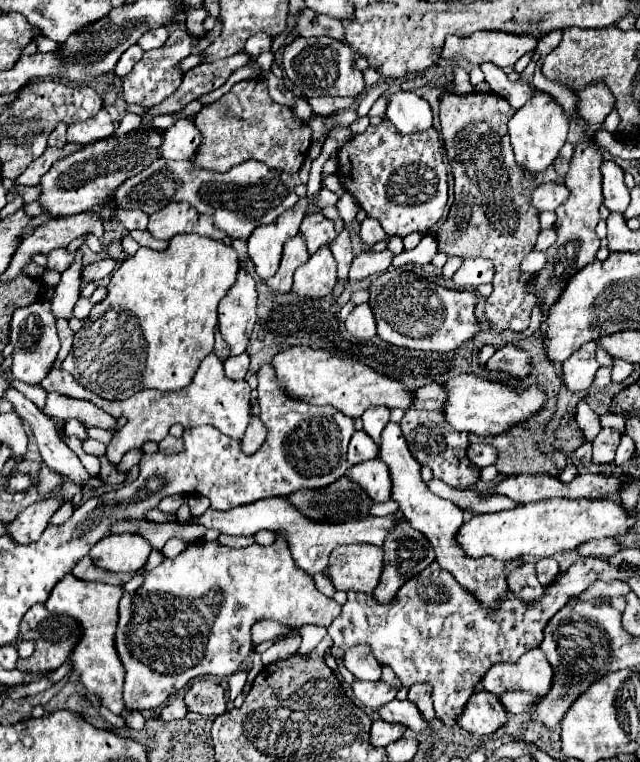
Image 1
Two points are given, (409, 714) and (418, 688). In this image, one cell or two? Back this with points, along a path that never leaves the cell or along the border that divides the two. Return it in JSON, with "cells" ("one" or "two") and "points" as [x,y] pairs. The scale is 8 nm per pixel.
{"cells":"two","points":[[408,698],[409,701],[413,701],[413,703],[417,705],[417,707],[421,710],[423,717],[430,719],[435,718],[436,716]]}

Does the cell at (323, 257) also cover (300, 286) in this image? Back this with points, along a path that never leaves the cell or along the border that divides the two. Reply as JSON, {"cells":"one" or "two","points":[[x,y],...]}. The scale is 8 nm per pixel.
{"cells":"one","points":[[306,271]]}

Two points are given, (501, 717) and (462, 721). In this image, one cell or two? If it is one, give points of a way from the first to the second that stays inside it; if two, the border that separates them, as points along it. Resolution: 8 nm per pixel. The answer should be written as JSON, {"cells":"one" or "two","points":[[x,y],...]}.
{"cells":"one","points":[[492,716]]}

